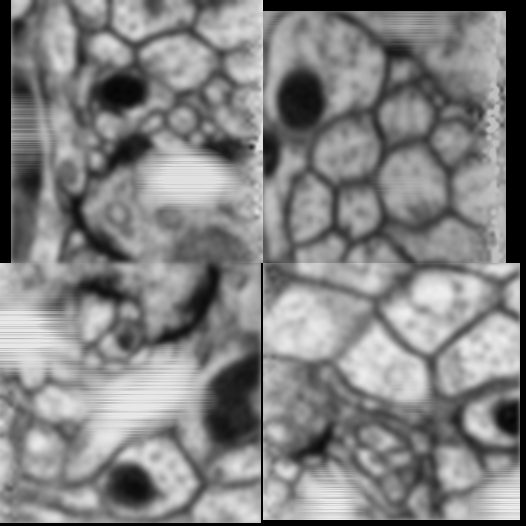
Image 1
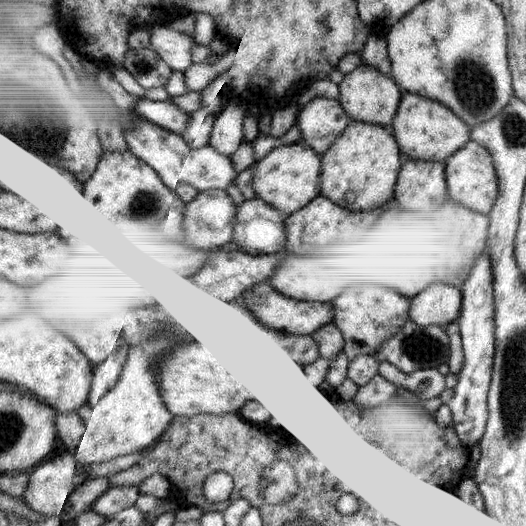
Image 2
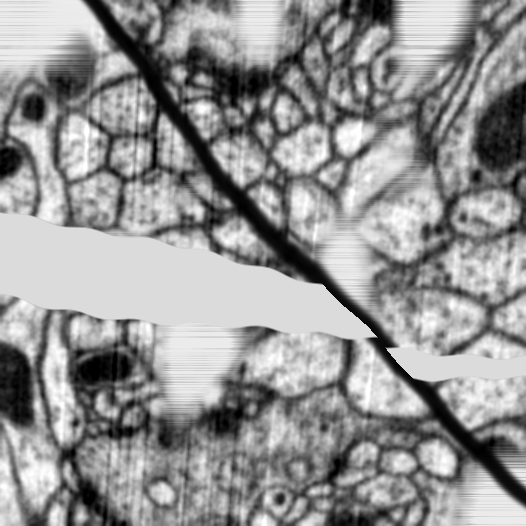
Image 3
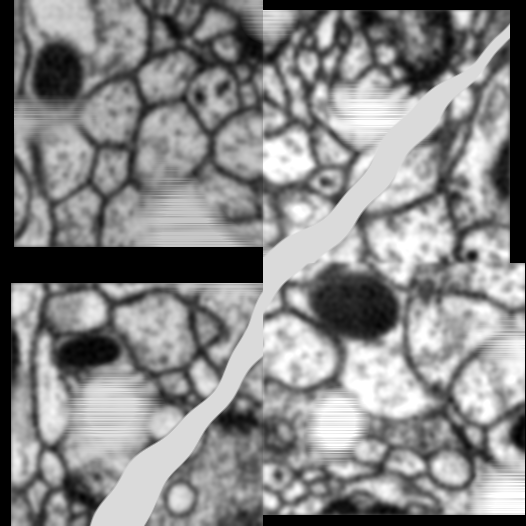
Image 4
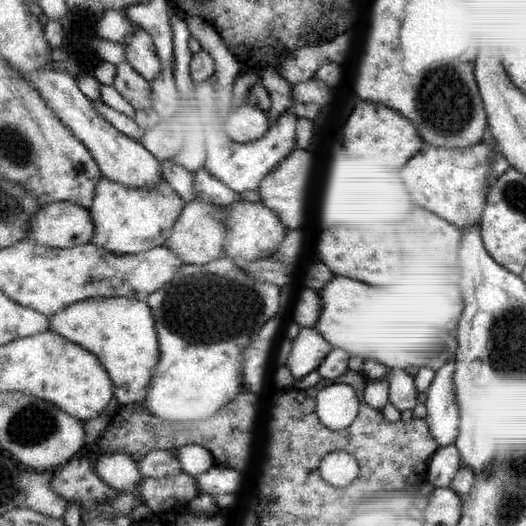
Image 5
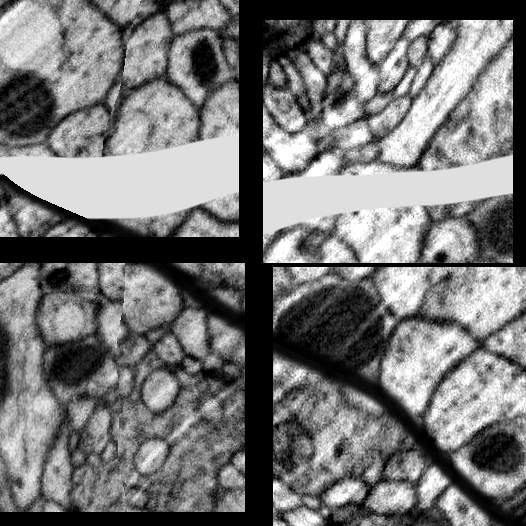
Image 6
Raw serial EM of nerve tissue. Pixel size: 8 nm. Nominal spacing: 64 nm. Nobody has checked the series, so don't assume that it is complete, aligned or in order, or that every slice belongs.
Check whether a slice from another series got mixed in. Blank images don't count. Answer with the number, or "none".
none

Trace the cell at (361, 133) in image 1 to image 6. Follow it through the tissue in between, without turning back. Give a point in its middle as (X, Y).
(83, 137)

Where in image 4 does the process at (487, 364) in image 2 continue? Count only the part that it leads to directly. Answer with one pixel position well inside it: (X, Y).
(52, 405)

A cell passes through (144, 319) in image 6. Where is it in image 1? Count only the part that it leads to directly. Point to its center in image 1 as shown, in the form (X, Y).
(180, 60)

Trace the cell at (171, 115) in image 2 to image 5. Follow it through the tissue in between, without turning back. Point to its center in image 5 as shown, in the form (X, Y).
(192, 156)

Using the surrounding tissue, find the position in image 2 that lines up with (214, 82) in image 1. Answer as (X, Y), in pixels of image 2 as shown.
(332, 330)

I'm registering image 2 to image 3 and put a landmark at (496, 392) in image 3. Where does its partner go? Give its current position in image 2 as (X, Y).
(20, 352)

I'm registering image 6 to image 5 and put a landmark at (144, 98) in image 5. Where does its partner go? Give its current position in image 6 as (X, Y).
(375, 88)

